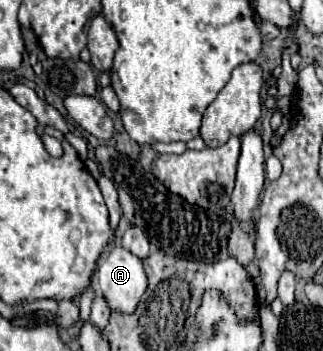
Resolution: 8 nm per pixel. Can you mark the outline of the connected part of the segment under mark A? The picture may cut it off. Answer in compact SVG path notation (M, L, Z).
M113 247L109 251L109 257L99 265L97 283L99 283L99 291L103 293L103 297L107 299L111 309L121 311L121 313L133 313L141 295L147 289L147 273L137 255L133 255L125 247Z

